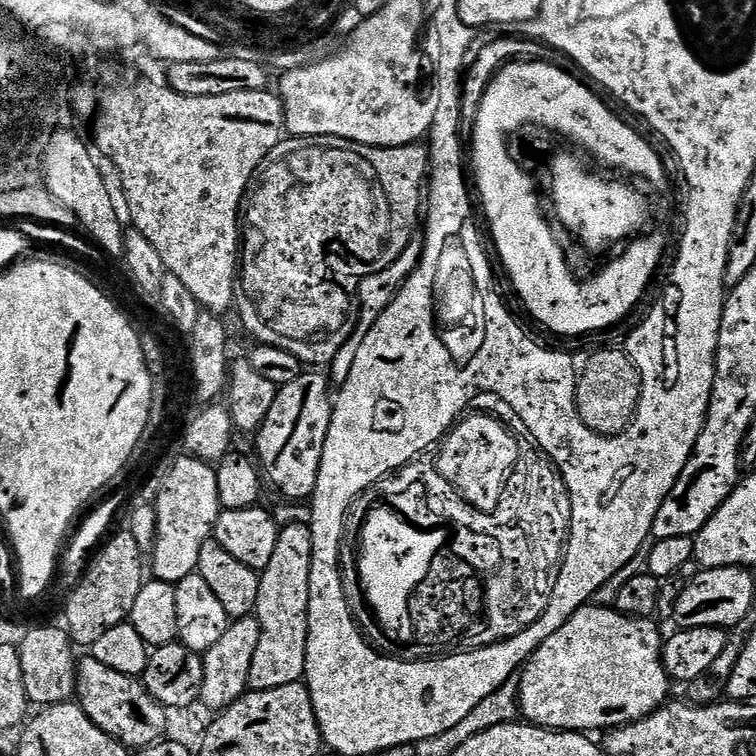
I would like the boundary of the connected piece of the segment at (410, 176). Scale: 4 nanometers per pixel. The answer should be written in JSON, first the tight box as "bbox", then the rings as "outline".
{"bbox":[238,136,429,346],"outline":[[[292,136],[274,146],[274,150],[270,150],[264,163],[260,165],[260,171],[254,177],[254,187],[246,200],[246,211],[242,216],[242,263],[238,268],[239,287],[249,294],[250,301],[254,302],[254,307],[266,322],[267,328],[283,335],[285,340],[294,340],[300,344],[306,338],[308,346],[324,344],[324,336],[338,334],[340,332],[338,328],[344,320],[348,320],[348,314],[358,312],[354,297],[357,295],[360,280],[386,270],[400,256],[398,242],[407,242],[408,239],[390,238],[390,236],[404,234],[404,218],[408,218],[410,206],[412,206],[412,218],[422,218],[422,197],[425,195],[429,176],[428,149],[420,142],[403,144],[397,148],[375,148],[353,140],[343,140],[337,136]]]}

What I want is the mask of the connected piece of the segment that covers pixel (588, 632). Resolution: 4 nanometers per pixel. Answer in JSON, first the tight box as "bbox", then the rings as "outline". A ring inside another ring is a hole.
{"bbox":[519,606,670,734],"outline":[[[581,606],[565,622],[562,630],[554,630],[554,634],[550,634],[550,638],[538,646],[536,653],[526,661],[519,673],[519,711],[527,723],[537,728],[581,734],[603,733],[646,718],[669,699],[670,677],[664,668],[662,635],[652,625],[653,621],[624,616],[612,606],[588,607],[592,606]]]}

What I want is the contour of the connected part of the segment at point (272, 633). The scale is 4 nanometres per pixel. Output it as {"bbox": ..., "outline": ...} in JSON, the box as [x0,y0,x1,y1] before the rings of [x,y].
{"bbox":[248,523,311,691],"outline":[[[285,523],[278,534],[278,546],[274,546],[270,566],[266,566],[266,570],[260,573],[258,606],[254,613],[260,624],[260,641],[250,662],[248,687],[251,691],[274,690],[278,686],[290,686],[303,681],[308,641],[311,565],[311,527],[307,523]]]}

